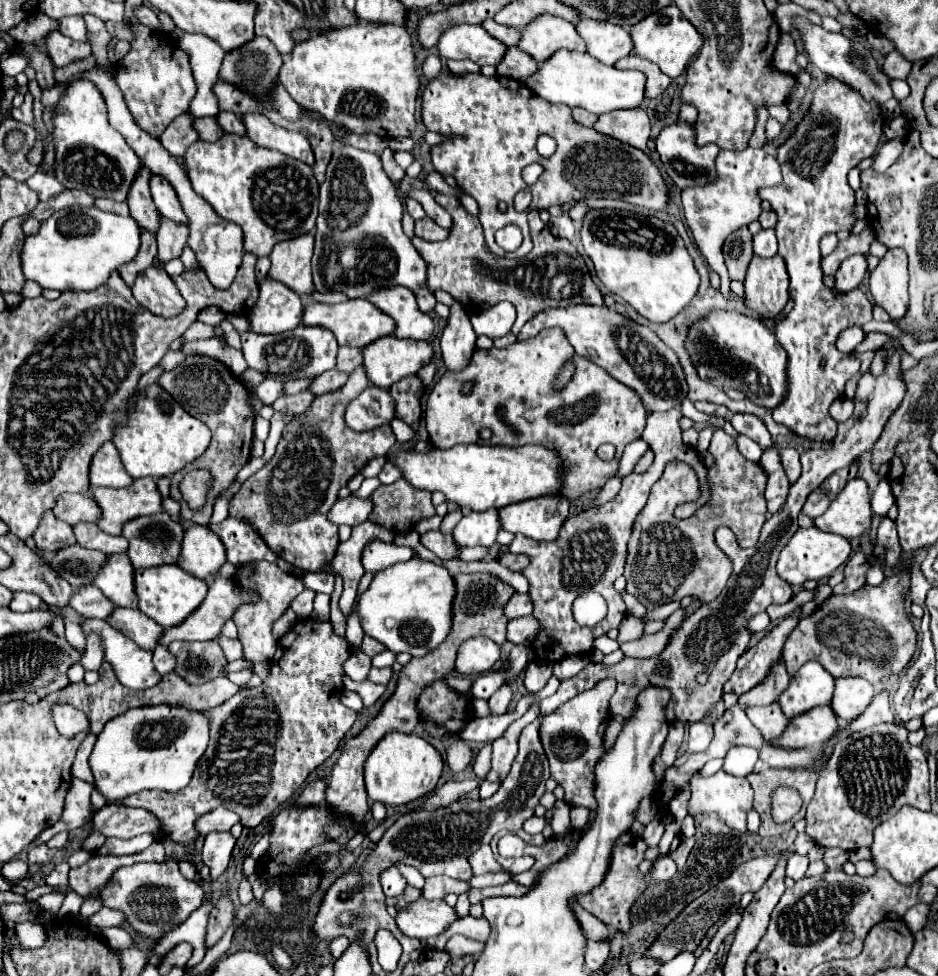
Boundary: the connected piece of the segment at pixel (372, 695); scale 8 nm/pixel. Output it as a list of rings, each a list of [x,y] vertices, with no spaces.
[[[348,676],[344,678],[344,688],[346,690],[354,690],[354,692],[358,692],[360,696],[362,696],[362,700],[364,700],[364,706],[368,708],[368,706],[372,706],[384,692],[386,692],[386,686],[380,686],[380,684],[372,684],[370,680],[362,680],[362,682],[354,682],[354,680],[350,680]]]

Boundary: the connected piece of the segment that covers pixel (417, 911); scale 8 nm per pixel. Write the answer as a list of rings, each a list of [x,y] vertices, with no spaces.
[[[420,898],[416,904],[410,904],[410,908],[398,912],[396,924],[406,936],[426,940],[444,934],[446,928],[458,918],[460,916],[456,914],[456,910],[444,900],[428,902]]]

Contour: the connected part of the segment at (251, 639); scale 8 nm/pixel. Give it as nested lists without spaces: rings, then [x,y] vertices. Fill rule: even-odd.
[[[260,562],[260,564],[250,564],[242,566],[238,574],[234,576],[238,584],[244,584],[246,588],[260,588],[260,602],[258,604],[246,604],[236,610],[236,616],[232,618],[234,624],[238,626],[238,640],[242,642],[243,658],[253,662],[269,662],[274,656],[277,648],[277,640],[272,636],[272,624],[288,610],[290,602],[304,590],[304,584],[294,578],[292,574],[282,572],[276,564]]]

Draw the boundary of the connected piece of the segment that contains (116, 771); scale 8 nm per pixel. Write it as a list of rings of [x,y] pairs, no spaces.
[[[156,704],[132,708],[126,714],[120,714],[106,722],[104,730],[98,734],[96,746],[90,754],[90,768],[96,778],[94,786],[104,794],[106,800],[122,800],[130,794],[142,790],[168,790],[178,792],[190,784],[190,778],[196,770],[196,764],[204,750],[208,748],[208,730],[210,720],[204,712],[186,708],[182,704]]]

